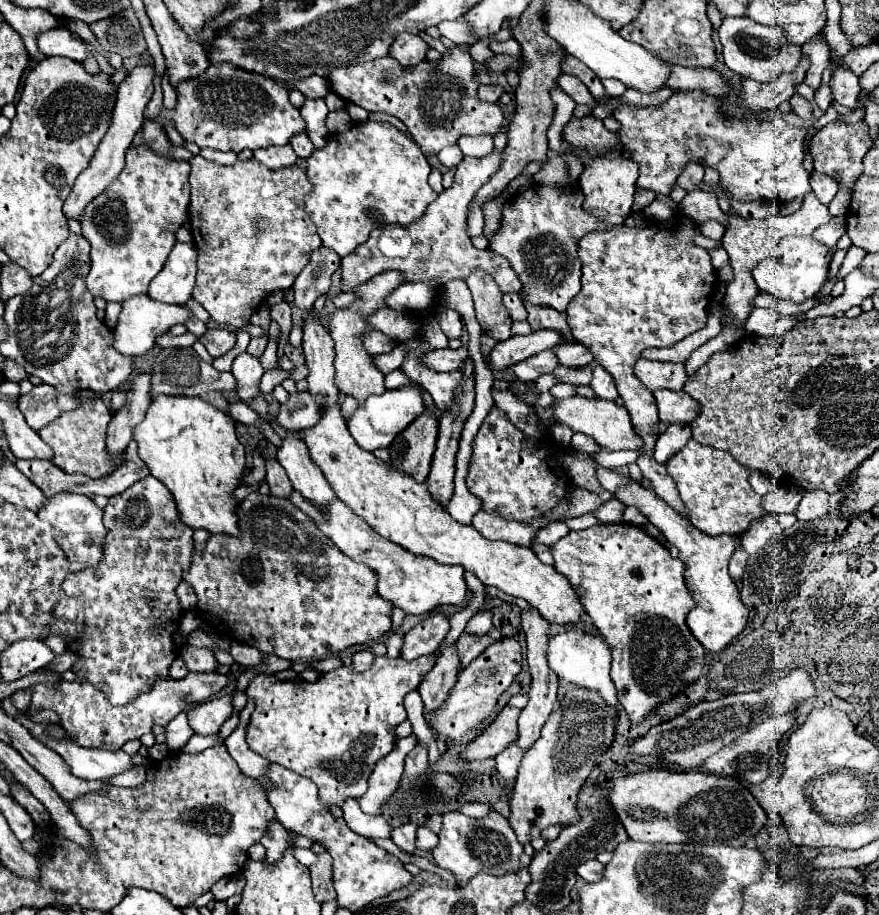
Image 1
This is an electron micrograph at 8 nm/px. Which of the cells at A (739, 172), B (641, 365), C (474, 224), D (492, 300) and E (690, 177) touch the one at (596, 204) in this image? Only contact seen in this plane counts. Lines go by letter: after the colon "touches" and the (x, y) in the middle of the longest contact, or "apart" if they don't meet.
A: touches (638, 169)
B: apart
C: apart
D: apart
E: apart

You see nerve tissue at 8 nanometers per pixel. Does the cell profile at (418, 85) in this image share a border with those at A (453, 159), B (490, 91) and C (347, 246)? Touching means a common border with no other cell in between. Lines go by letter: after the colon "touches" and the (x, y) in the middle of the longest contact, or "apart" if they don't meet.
A: touches (445, 147)
B: touches (482, 99)
C: touches (419, 148)

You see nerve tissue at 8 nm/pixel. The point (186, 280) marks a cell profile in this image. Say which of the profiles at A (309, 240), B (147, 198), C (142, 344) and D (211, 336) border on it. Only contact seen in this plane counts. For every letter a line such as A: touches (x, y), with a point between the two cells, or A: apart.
A: touches (196, 267)
B: touches (161, 268)
C: touches (164, 302)
D: apart

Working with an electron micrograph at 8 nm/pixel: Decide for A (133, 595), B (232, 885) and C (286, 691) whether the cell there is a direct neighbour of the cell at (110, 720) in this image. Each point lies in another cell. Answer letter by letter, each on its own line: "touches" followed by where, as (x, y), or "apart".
A: touches (108, 697)
B: apart
C: apart

